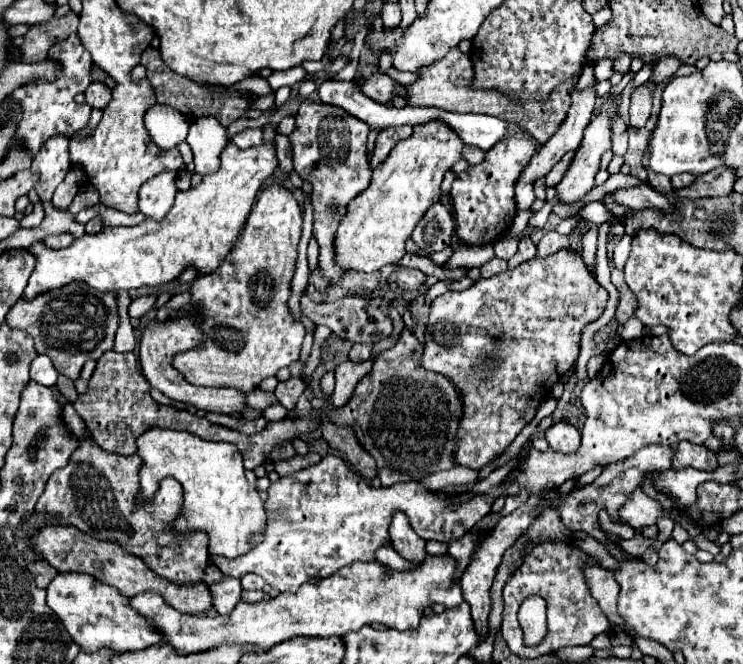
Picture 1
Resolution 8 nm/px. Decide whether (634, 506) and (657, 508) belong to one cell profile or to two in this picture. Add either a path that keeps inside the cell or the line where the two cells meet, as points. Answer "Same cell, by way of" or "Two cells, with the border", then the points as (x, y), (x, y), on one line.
Same cell, by way of (646, 505)

